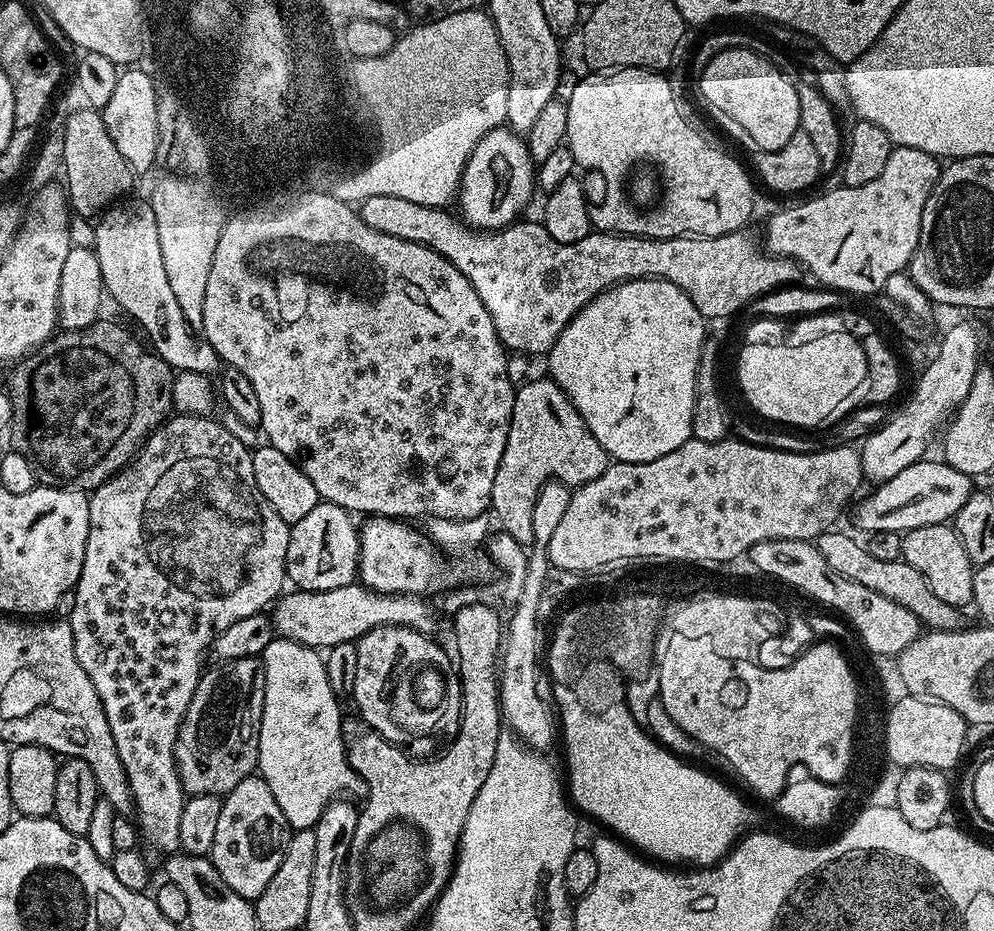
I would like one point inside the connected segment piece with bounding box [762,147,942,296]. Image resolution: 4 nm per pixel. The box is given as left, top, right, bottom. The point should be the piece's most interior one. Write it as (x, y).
(852, 239)

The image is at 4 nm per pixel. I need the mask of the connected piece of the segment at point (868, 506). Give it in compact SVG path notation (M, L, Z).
M920 459L899 471L888 481L877 483L865 500L855 501L856 524L864 534L880 531L903 534L918 526L949 523L956 517L958 510L962 510L966 498L972 496L974 491L972 484L973 477L962 474L962 470L954 470L954 466L945 464L943 459Z

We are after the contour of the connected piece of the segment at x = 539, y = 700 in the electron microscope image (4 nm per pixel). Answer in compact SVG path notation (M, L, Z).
M547 480L536 492L533 511L534 544L527 553L525 584L522 586L522 596L511 609L512 617L509 620L507 617L506 631L502 636L502 655L498 660L498 695L503 723L510 729L513 737L523 740L529 748L537 750L550 747L552 739L555 736L557 739L558 736L558 724L554 719L553 709L550 704L548 709L548 704L540 693L540 676L536 673L542 668L541 617L538 615L538 609L550 571L548 549L545 546L550 542L554 529L562 523L562 514L566 514L566 509L570 507L572 494L573 489L560 480Z

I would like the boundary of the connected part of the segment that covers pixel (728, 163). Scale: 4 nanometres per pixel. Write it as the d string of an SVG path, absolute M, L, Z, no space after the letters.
M617 68L607 74L588 74L585 78L577 79L574 86L574 94L566 101L568 105L568 139L566 146L572 152L577 165L584 166L588 160L588 155L592 156L612 156L604 165L600 172L604 175L604 196L608 199L608 208L604 208L595 217L594 224L597 229L605 232L614 232L626 236L645 236L655 240L669 240L675 236L725 236L731 232L741 231L744 223L752 216L752 180L748 177L748 172L732 156L727 156L720 148L715 148L694 125L688 124L686 117L680 113L680 104L676 101L676 92L672 89L672 84L667 80L667 75L656 70L647 68Z

